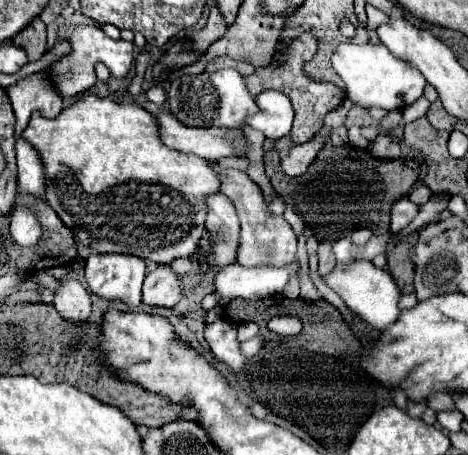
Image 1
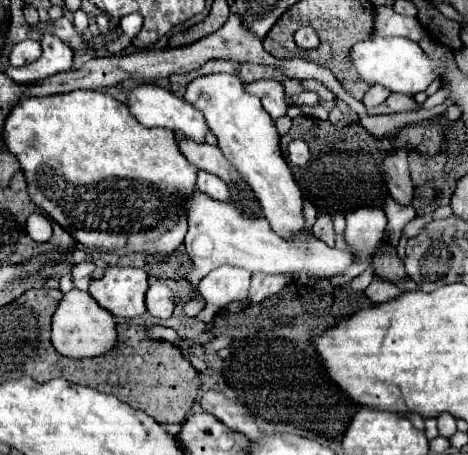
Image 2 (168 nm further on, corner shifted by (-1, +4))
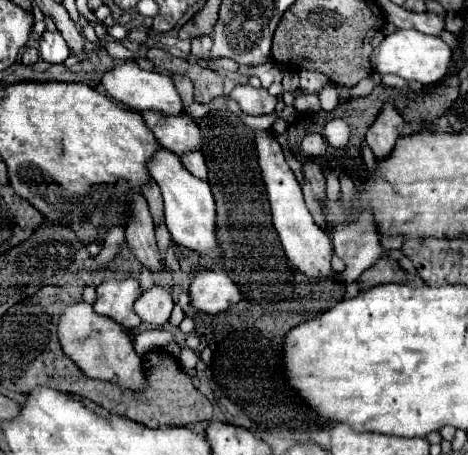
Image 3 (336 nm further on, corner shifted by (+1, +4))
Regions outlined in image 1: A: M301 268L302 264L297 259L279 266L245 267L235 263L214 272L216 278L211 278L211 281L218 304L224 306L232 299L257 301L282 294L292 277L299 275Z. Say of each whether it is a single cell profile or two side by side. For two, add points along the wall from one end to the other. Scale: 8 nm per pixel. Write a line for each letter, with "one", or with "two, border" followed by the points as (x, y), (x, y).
A: one

